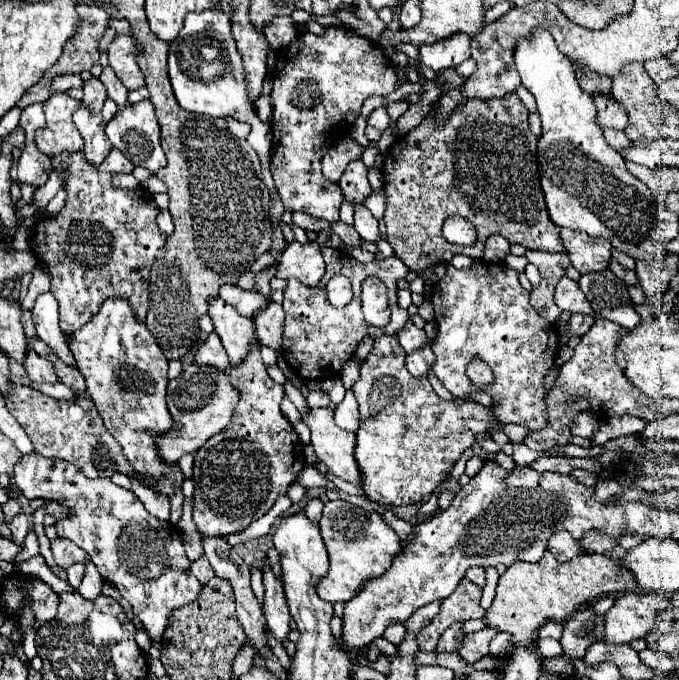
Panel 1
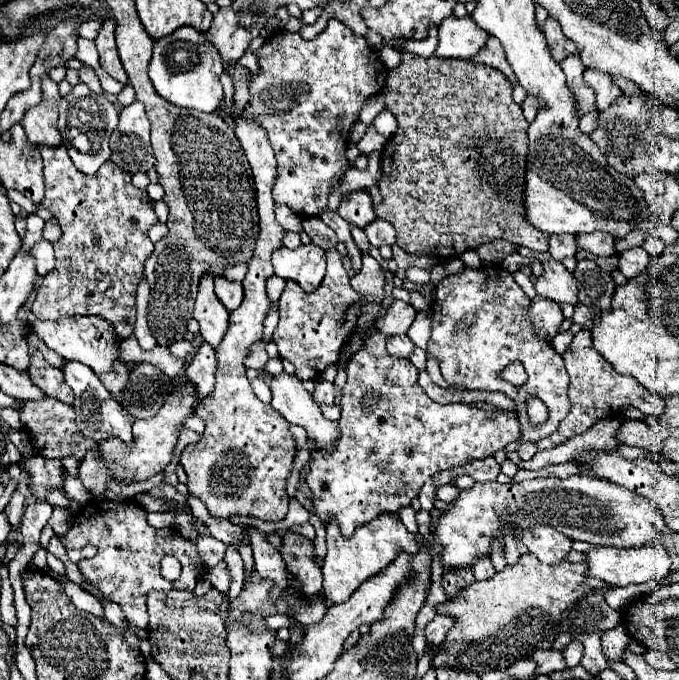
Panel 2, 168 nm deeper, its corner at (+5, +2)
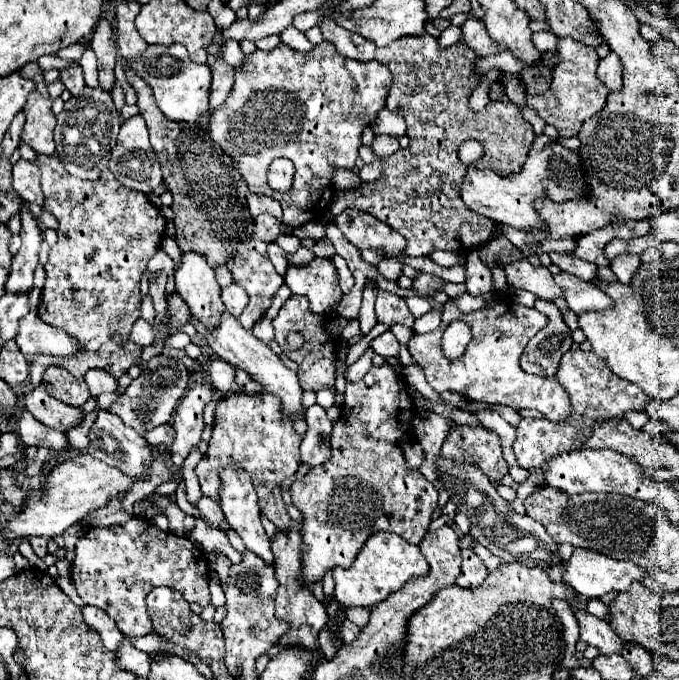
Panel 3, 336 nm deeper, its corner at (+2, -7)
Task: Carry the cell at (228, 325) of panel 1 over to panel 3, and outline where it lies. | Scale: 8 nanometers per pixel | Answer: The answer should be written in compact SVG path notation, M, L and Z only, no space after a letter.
M183 253L181 265L175 273L175 281L175 289L189 305L195 321L205 325L207 331L215 331L225 305L219 297L221 287L215 279L215 271L207 265L205 255Z

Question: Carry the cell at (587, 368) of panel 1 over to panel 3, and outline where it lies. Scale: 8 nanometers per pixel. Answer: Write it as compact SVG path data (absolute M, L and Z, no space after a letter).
M583 349L567 351L561 359L557 379L561 379L561 385L567 389L571 397L571 417L561 425L553 425L551 421L545 419L531 419L531 417L521 419L513 449L517 463L525 469L535 469L535 467L543 469L551 457L563 451L581 449L583 441L589 439L595 425L601 425L603 421L609 419L621 419L623 413L629 409L645 411L649 403L649 397L641 391L641 387L619 379L615 373L611 373L605 361L601 361L591 351L583 351Z

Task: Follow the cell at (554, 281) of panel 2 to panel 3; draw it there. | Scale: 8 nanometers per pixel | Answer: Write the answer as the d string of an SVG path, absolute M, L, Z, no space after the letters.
M513 261L505 267L505 275L511 287L519 287L535 293L539 299L555 301L557 297L565 297L561 287L555 283L551 271L547 267L535 267L527 261Z

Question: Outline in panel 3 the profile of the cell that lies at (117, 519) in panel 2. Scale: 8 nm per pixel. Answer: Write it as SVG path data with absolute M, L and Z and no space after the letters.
M133 517L123 525L113 527L89 527L85 535L75 545L75 561L71 565L71 581L77 587L79 597L85 605L93 605L103 609L121 629L125 637L139 637L151 631L151 619L147 615L145 597L155 587L171 587L177 589L189 603L199 603L201 607L209 605L209 563L207 557L193 547L187 537L179 537L173 533L165 533L155 525L147 523L147 519Z

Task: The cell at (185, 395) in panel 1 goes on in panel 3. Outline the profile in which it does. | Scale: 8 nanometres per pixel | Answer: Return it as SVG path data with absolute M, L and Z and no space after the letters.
M75 451L71 459L53 467L45 483L45 495L27 497L27 507L19 515L11 515L7 523L3 523L1 533L5 539L25 537L25 535L45 535L55 537L61 535L67 527L81 521L89 511L105 507L111 499L123 499L127 491L133 487L137 477L129 477L119 469L91 457L89 453Z

